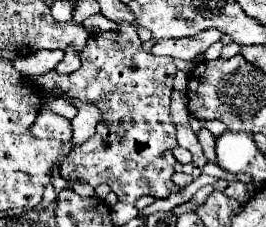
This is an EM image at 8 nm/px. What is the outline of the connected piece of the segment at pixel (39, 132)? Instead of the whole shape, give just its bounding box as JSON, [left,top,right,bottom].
[32,108,72,144]

